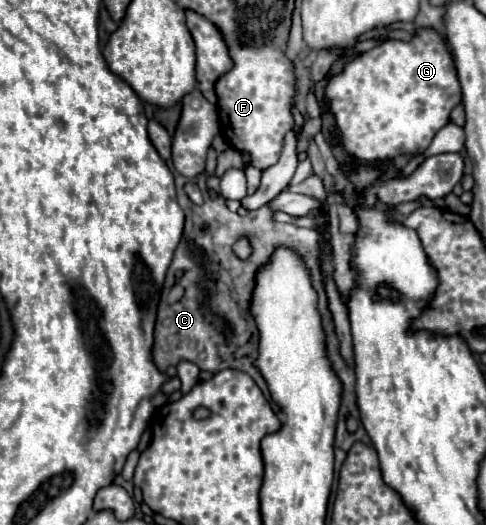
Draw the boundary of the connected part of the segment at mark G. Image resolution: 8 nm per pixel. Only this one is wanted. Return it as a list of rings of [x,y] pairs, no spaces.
[[[424,28],[412,42],[388,40],[348,62],[342,74],[330,78],[326,100],[348,156],[384,162],[406,152],[422,154],[434,134],[448,124],[452,108],[462,100],[462,90],[444,40]]]

